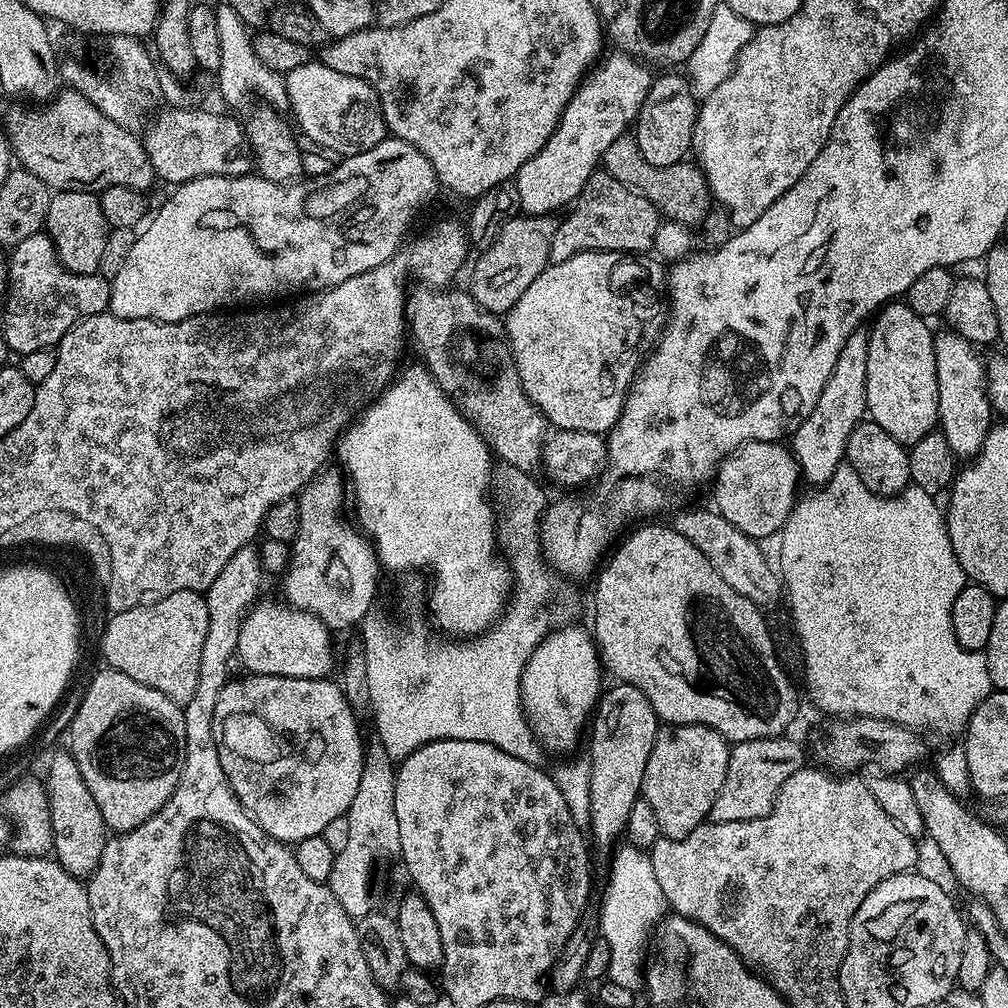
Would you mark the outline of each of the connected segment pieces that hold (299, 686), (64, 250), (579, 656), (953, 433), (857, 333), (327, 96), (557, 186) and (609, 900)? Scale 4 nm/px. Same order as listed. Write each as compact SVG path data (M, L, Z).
M244 674L241 680L229 679L228 685L218 694L218 706L214 706L214 738L218 746L218 758L222 758L222 770L226 770L226 778L240 800L240 805L249 812L262 826L267 836L273 836L281 844L295 846L306 838L314 838L327 833L328 827L338 821L348 811L354 796L358 793L359 779L362 778L366 740L360 737L360 724L356 711L344 696L344 689L335 679L325 678L286 678L285 676L257 676Z
M78 188L57 191L49 199L44 228L54 242L58 258L66 270L87 276L99 273L99 262L106 250L110 229L95 191Z
M573 622L549 632L534 654L530 654L520 683L524 713L532 725L532 733L541 745L554 752L568 752L575 746L602 695L600 683L605 673L600 650L589 629L578 625Z
M951 330L937 331L934 336L934 358L938 370L938 421L950 450L957 458L976 456L986 442L986 434L994 427L992 403L988 401L986 364L978 353L977 345Z
M863 327L854 330L834 362L834 370L810 414L796 431L791 433L790 447L792 457L798 462L801 477L812 486L822 486L834 474L834 470L845 459L846 442L860 421L865 419L866 406L866 350L868 349L868 332Z
M311 62L287 72L284 89L288 95L288 108L300 123L299 131L304 131L324 150L338 152L341 157L353 156L378 146L378 142L389 135L380 99L367 80L350 74L338 74L338 70L330 66Z
M619 50L613 53L609 60L601 59L585 75L580 87L570 98L566 110L560 115L560 125L556 127L554 134L550 134L546 146L542 146L542 150L538 150L538 154L534 154L530 162L526 162L517 170L514 183L518 190L521 213L530 216L547 216L567 209L575 201L582 186L586 186L592 173L601 167L606 150L610 150L610 142L614 142L614 138L625 135L637 114L640 113L642 102L654 79L653 73L648 73L651 72L649 65L637 60L635 56Z
M623 847L615 849L616 857L608 872L608 885L604 888L604 901L600 904L599 935L610 946L607 979L635 989L639 980L641 983L642 969L646 964L644 947L647 944L649 947L654 929L666 915L666 901L662 886L658 886L658 878L654 878L651 855L642 848Z

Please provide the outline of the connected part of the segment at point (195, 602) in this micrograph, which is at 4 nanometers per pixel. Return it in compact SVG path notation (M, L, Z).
M182 590L152 604L109 615L100 648L107 667L150 686L175 704L186 705L198 687L198 662L202 662L202 646L206 646L206 626L210 614L199 592Z

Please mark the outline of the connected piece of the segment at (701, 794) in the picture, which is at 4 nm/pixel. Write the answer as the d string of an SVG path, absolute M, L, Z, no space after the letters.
M664 724L657 727L650 762L646 762L642 799L650 802L654 809L663 839L686 838L686 834L708 820L714 798L718 798L722 782L726 782L729 762L729 741L712 728L701 724Z

